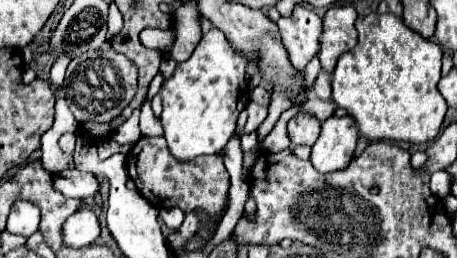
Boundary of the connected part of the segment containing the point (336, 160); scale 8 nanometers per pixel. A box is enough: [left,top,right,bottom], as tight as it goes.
[312,116,358,174]

